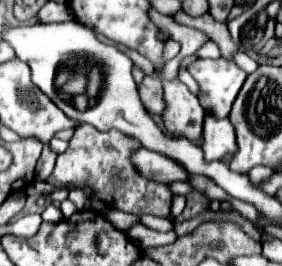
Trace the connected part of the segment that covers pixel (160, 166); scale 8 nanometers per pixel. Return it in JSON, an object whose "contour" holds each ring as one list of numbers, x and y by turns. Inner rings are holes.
{"contour":[[138,148,136,152,132,152,130,162,144,178,154,180,154,182,170,184,176,180,188,180,188,174,176,162,146,148]]}

